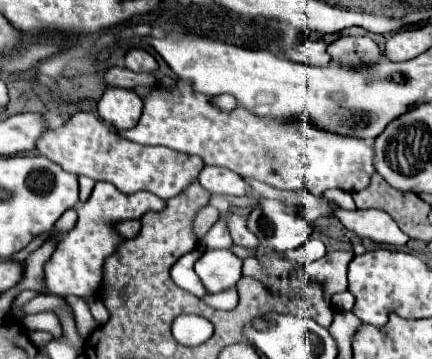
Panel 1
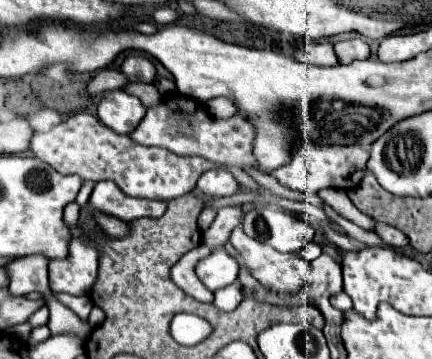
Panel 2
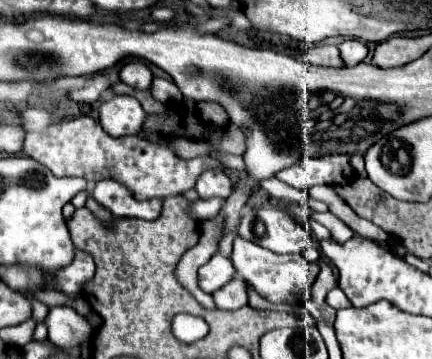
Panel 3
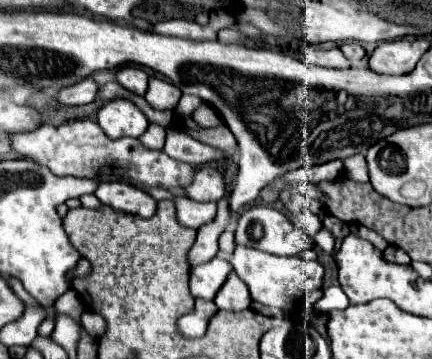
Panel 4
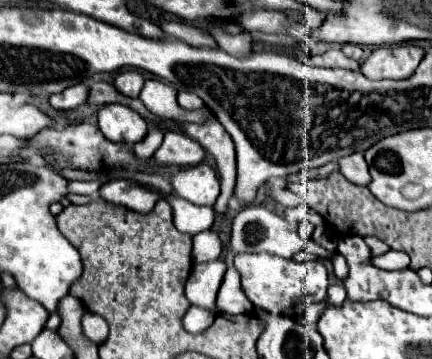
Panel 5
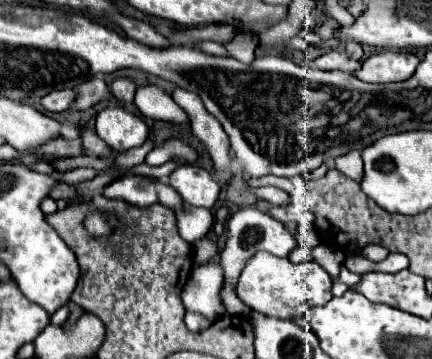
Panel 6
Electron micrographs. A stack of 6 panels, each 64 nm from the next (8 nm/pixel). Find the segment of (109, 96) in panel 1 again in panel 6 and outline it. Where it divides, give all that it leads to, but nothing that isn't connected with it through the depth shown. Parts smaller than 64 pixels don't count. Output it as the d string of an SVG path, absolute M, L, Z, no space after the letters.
M104 108L96 116L96 134L112 152L126 152L148 140L148 126L140 116L124 108Z

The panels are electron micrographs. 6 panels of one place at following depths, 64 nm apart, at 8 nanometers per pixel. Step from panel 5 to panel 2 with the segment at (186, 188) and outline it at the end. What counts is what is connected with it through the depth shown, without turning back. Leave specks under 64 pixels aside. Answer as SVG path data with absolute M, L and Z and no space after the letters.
M208 170L200 176L198 180L198 188L208 196L208 198L216 198L216 196L232 196L238 190L238 182L236 178L226 172L226 170Z

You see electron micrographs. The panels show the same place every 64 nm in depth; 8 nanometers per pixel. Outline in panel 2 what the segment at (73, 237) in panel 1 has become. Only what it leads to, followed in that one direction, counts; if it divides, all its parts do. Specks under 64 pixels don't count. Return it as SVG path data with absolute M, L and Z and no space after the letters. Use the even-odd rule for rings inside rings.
M102 180L94 186L90 202L84 210L88 214L92 214L92 210L102 210L110 216L130 222L136 218L160 218L166 210L166 202L124 196L124 192L116 184L112 184L110 180ZM78 236L70 242L70 256L66 260L52 260L48 264L52 292L66 292L72 296L86 296L96 280L98 250L88 246Z

